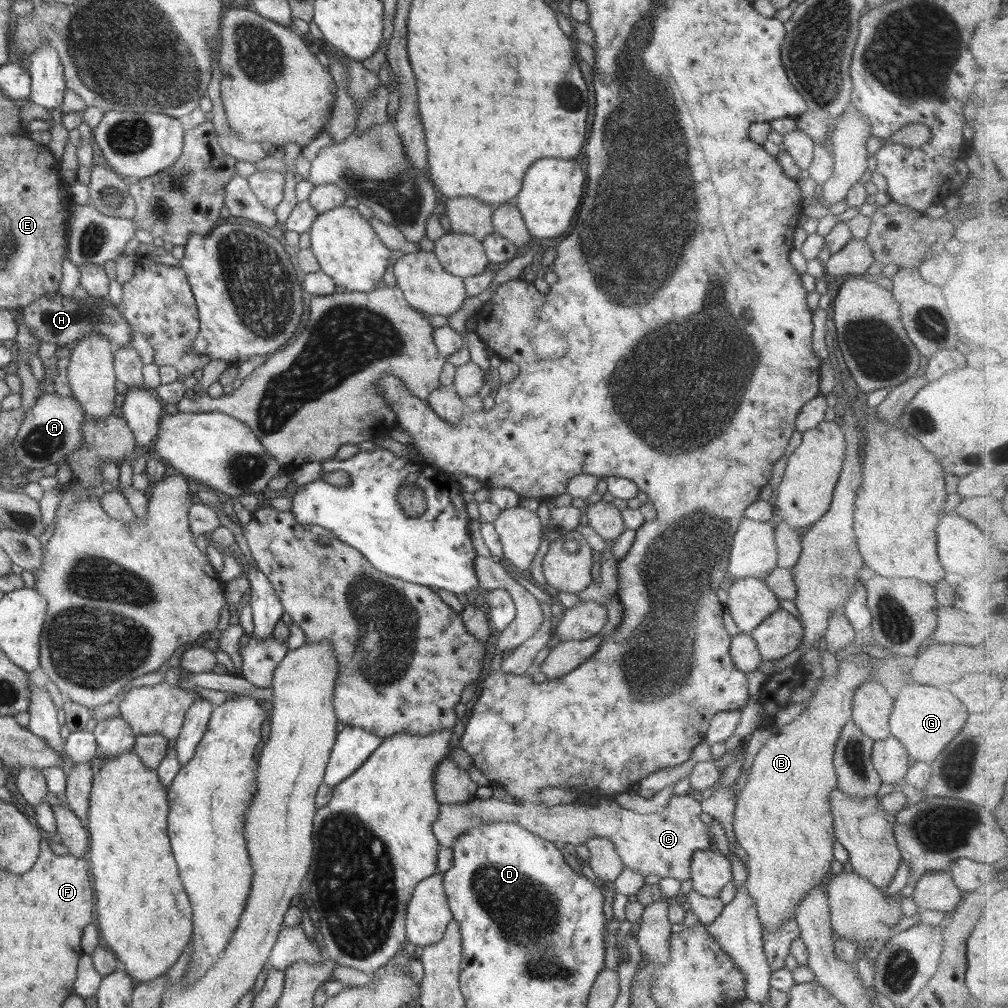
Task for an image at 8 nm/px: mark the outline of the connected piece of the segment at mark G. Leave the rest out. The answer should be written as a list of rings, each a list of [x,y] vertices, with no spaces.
[[[908,684],[894,701],[888,724],[891,735],[904,745],[911,761],[931,763],[950,744],[950,740],[958,736],[966,718],[968,712],[964,704],[960,704],[960,700],[956,700],[948,690]]]

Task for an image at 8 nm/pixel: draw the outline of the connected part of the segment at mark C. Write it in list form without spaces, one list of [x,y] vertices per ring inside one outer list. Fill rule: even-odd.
[[[673,794],[662,812],[644,814],[623,808],[616,800],[601,799],[600,805],[592,804],[560,804],[547,807],[540,802],[516,803],[509,799],[474,799],[471,803],[440,804],[436,822],[432,824],[432,832],[436,840],[442,846],[452,850],[457,837],[471,828],[478,828],[485,822],[513,822],[524,830],[553,842],[565,842],[575,847],[585,844],[591,838],[605,838],[615,844],[615,848],[622,859],[624,866],[631,868],[642,876],[656,874],[660,878],[676,878],[676,880],[688,880],[691,878],[691,860],[696,851],[705,851],[710,847],[709,828],[700,820],[702,813],[700,801],[690,797],[689,794]]]

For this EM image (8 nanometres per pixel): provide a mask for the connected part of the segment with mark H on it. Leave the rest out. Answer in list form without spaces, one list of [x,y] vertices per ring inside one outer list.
[[[56,291],[47,292],[36,302],[25,305],[21,317],[17,316],[17,309],[14,309],[13,313],[17,323],[18,319],[26,322],[34,337],[42,342],[53,342],[59,348],[79,341],[90,333],[104,335],[115,347],[130,345],[132,330],[124,318],[122,307],[116,307],[108,297],[97,299],[93,296],[87,297],[86,300],[86,303],[80,303],[80,301],[74,301],[73,297],[60,297]]]

